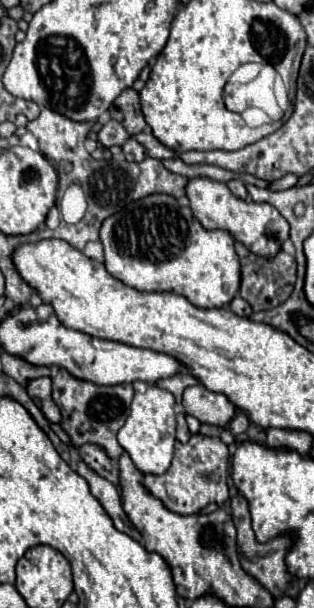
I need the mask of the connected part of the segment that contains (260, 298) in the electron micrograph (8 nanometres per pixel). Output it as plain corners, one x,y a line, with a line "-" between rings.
235,243
235,251
239,255
241,261
241,287
239,287
239,295
249,301
249,305
253,307
253,311
267,311
273,309
277,305
281,305
283,301
289,299
295,279
297,279
297,267
295,267
295,259
287,253
279,253
279,257
275,257
273,261
269,259
261,259
251,255
241,243

